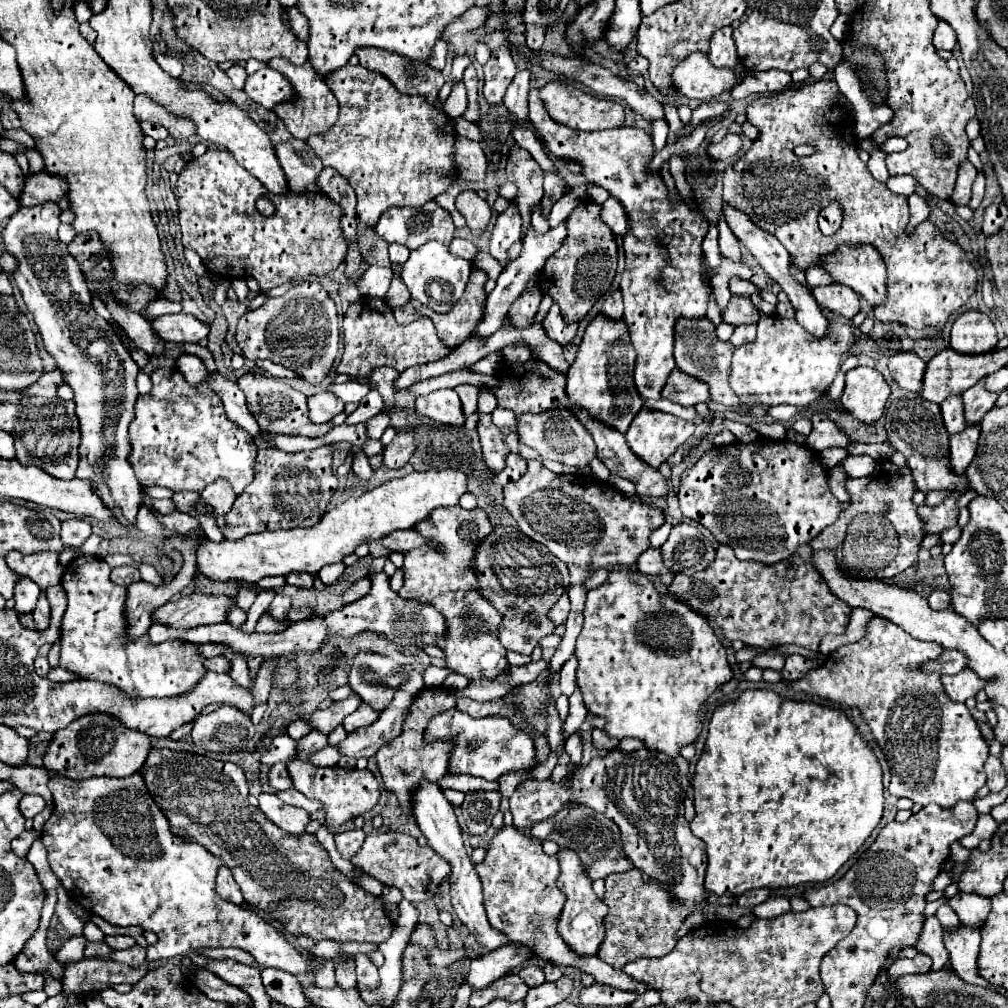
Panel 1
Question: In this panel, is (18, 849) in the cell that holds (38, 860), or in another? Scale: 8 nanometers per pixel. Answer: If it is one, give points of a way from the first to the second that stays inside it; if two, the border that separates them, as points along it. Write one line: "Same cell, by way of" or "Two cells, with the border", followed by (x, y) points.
Two cells, with the border (27, 858), (29, 849), (31, 848), (33, 841), (38, 837), (39, 833)

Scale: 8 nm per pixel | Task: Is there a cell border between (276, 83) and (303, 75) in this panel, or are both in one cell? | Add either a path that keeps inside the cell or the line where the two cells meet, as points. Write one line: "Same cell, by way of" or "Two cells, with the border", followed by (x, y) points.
Two cells, with the border (268, 66), (287, 77), (291, 87), (293, 87), (293, 99), (289, 99), (285, 103), (279, 103), (273, 107), (273, 110)

